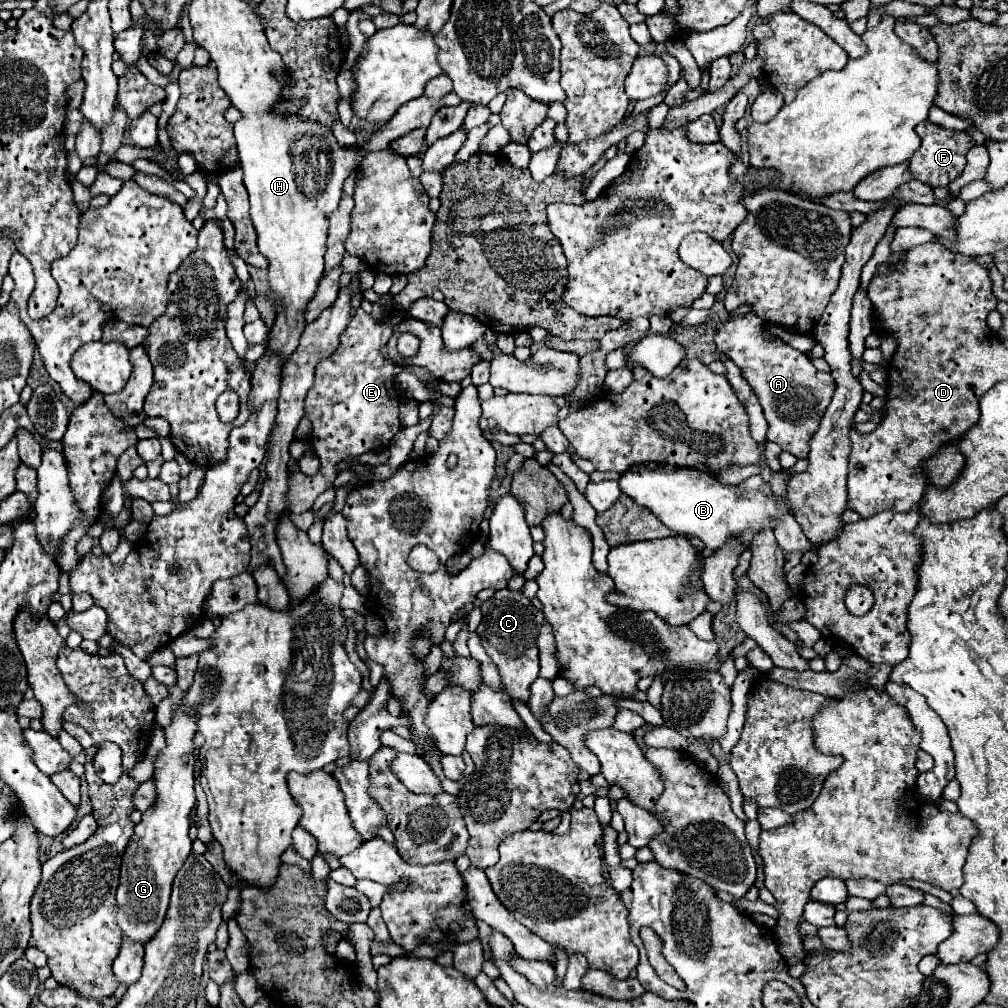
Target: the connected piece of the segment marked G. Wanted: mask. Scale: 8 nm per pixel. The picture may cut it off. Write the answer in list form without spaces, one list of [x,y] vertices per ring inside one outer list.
[[[180,703],[176,715],[172,715],[170,727],[164,729],[166,733],[166,749],[156,761],[154,783],[158,791],[156,803],[142,815],[142,821],[134,827],[134,837],[130,839],[120,869],[120,885],[116,893],[116,907],[118,907],[118,927],[122,933],[146,945],[154,933],[158,933],[160,925],[164,923],[168,903],[170,903],[170,889],[178,869],[184,865],[188,853],[192,851],[192,841],[188,837],[188,813],[192,811],[196,797],[194,797],[194,745],[192,737],[196,733],[194,713]]]

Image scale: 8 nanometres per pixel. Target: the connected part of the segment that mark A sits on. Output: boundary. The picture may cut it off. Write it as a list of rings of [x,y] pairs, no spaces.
[[[754,313],[730,315],[728,321],[716,331],[714,341],[716,347],[742,369],[746,381],[758,395],[768,421],[766,437],[778,443],[782,451],[788,451],[798,459],[806,459],[808,441],[820,425],[820,419],[834,395],[836,383],[830,371],[818,371],[802,351],[778,337],[768,339],[764,331],[766,327]]]

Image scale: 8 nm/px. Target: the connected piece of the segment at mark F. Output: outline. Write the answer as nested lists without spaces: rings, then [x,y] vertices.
[[[924,121],[916,127],[918,137],[922,139],[920,149],[910,159],[910,171],[914,177],[930,187],[946,187],[950,181],[960,177],[964,165],[966,165],[966,153],[974,145],[974,141],[964,131],[946,131],[930,121]]]

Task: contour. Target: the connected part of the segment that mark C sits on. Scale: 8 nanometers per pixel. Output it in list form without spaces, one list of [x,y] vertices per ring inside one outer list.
[[[510,589],[496,591],[492,599],[484,601],[482,613],[484,617],[476,633],[488,657],[498,667],[508,695],[526,703],[530,697],[530,685],[536,681],[538,671],[540,671],[536,637],[538,637],[538,629],[542,625],[544,613],[538,611],[522,591],[510,591]]]

